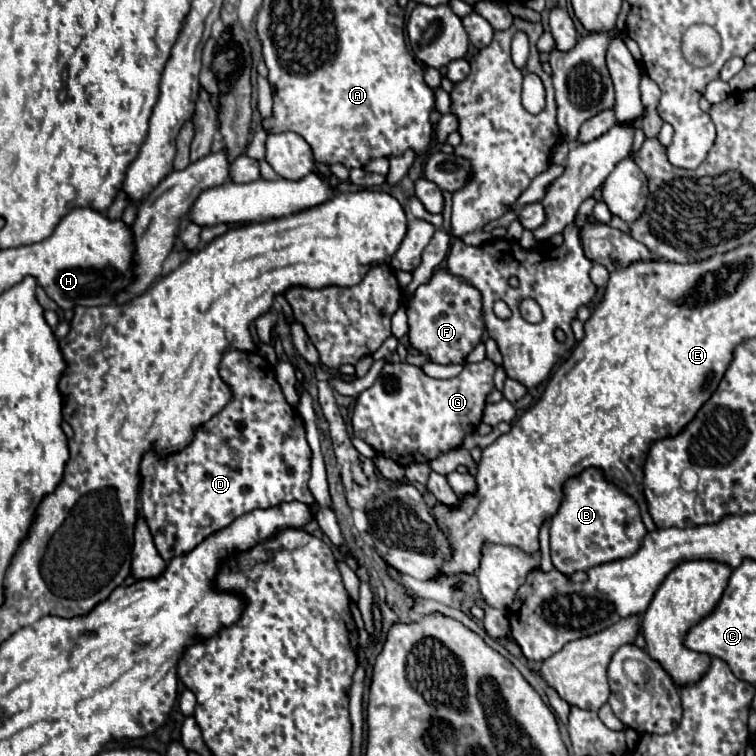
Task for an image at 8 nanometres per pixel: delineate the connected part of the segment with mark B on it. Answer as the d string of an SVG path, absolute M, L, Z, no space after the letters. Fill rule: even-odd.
M586 469L564 485L564 503L550 523L552 563L558 571L564 571L564 575L586 571L588 567L632 555L644 535L646 527L636 501L618 487L612 487L600 471Z

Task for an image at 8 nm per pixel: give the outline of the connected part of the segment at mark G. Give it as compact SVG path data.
M484 359L482 363L466 363L464 371L452 379L432 379L420 367L414 367L406 361L388 361L382 367L374 385L356 397L356 407L352 415L354 435L366 441L378 455L388 457L402 467L410 463L428 463L438 455L456 449L462 443L464 435L478 429L486 405L486 395L494 389L494 371L496 365L490 359Z

